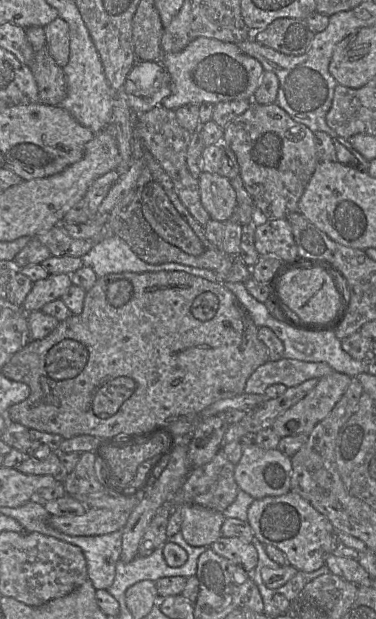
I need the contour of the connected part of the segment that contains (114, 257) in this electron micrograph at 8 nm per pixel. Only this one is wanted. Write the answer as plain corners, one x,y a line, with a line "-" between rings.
108,234
95,241
88,253
81,257
84,266
94,270
98,278
108,274
133,272
184,271
210,282
217,282
215,271
180,263
149,264
141,260
119,236

